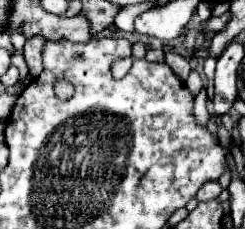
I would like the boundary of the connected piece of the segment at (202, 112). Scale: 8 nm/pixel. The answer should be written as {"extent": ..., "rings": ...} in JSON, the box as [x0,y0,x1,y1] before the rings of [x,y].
{"extent":[194,87,210,125],"rings":[[[206,87],[196,95],[196,103],[194,103],[194,113],[196,113],[196,117],[198,117],[198,121],[202,123],[202,125],[206,125],[208,123],[208,119],[210,119],[210,113],[208,113],[208,107],[206,107]]]}

